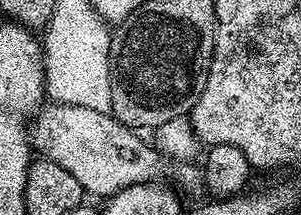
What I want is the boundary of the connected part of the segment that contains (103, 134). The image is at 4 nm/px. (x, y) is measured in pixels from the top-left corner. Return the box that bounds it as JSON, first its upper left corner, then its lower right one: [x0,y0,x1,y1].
[28,102,163,197]

